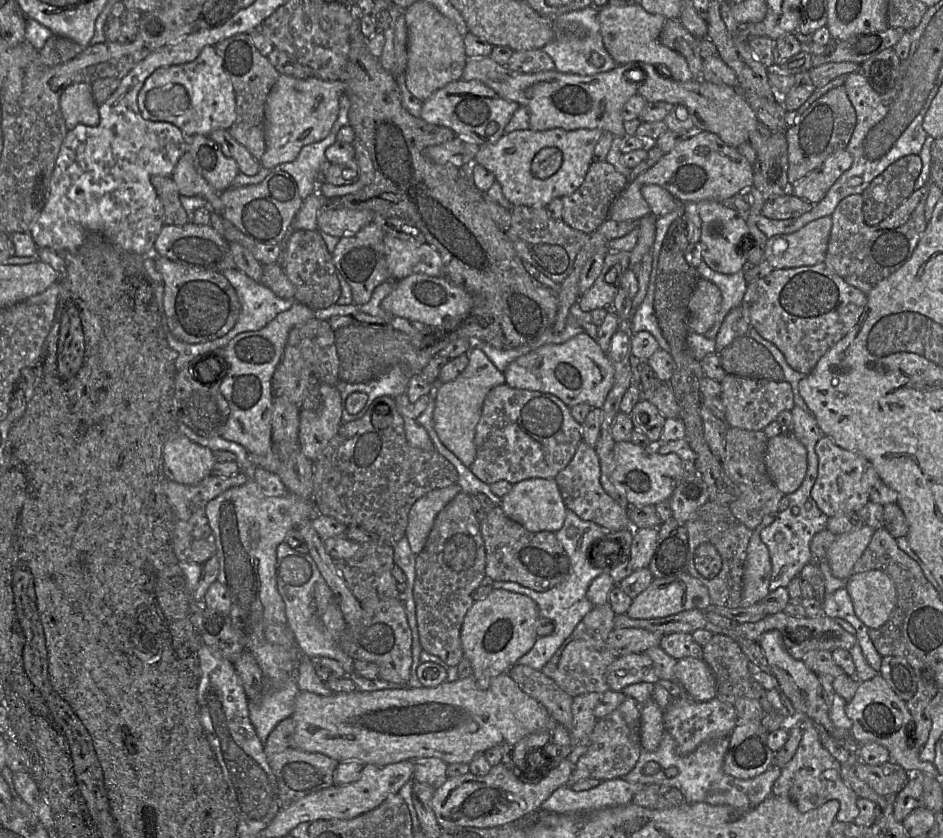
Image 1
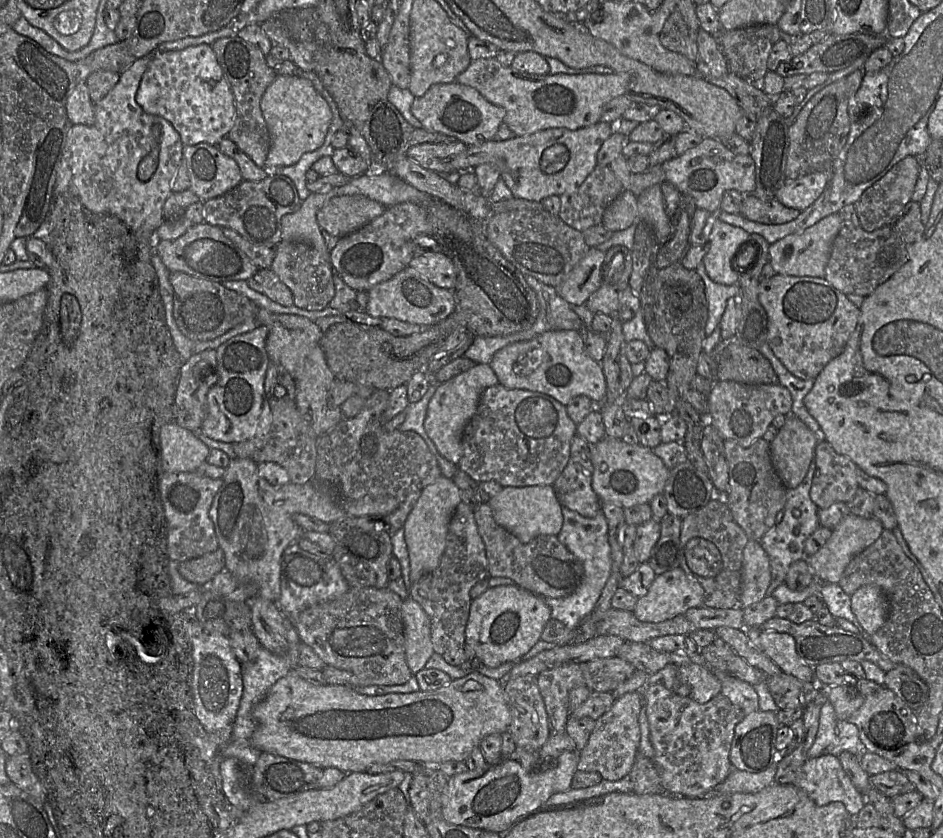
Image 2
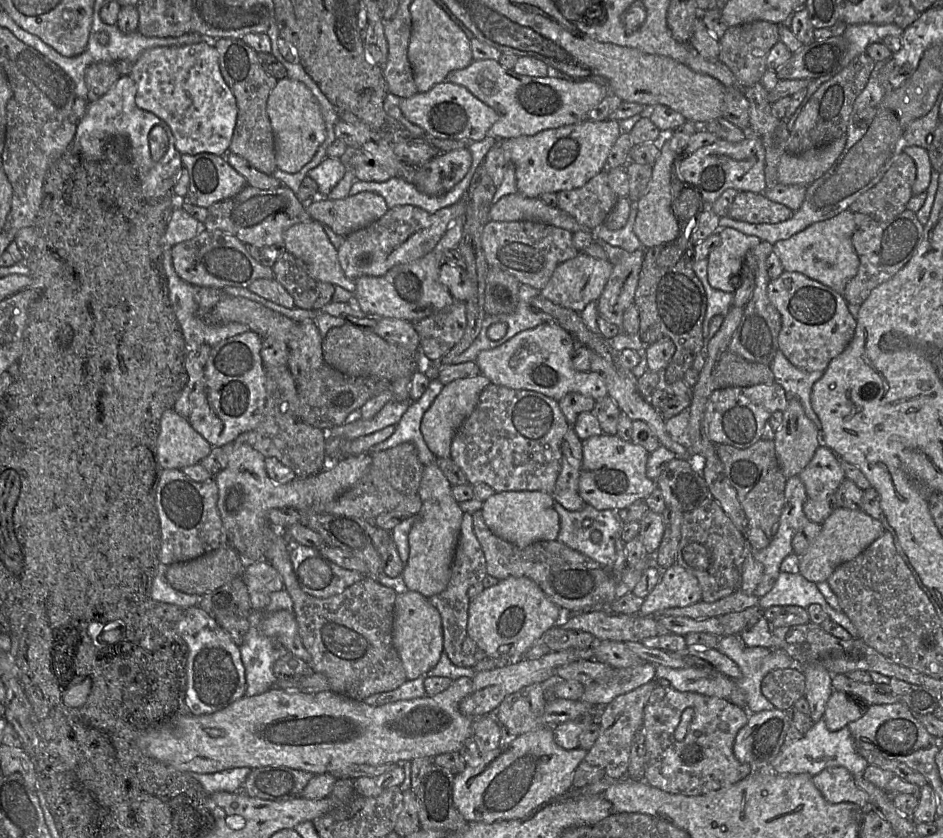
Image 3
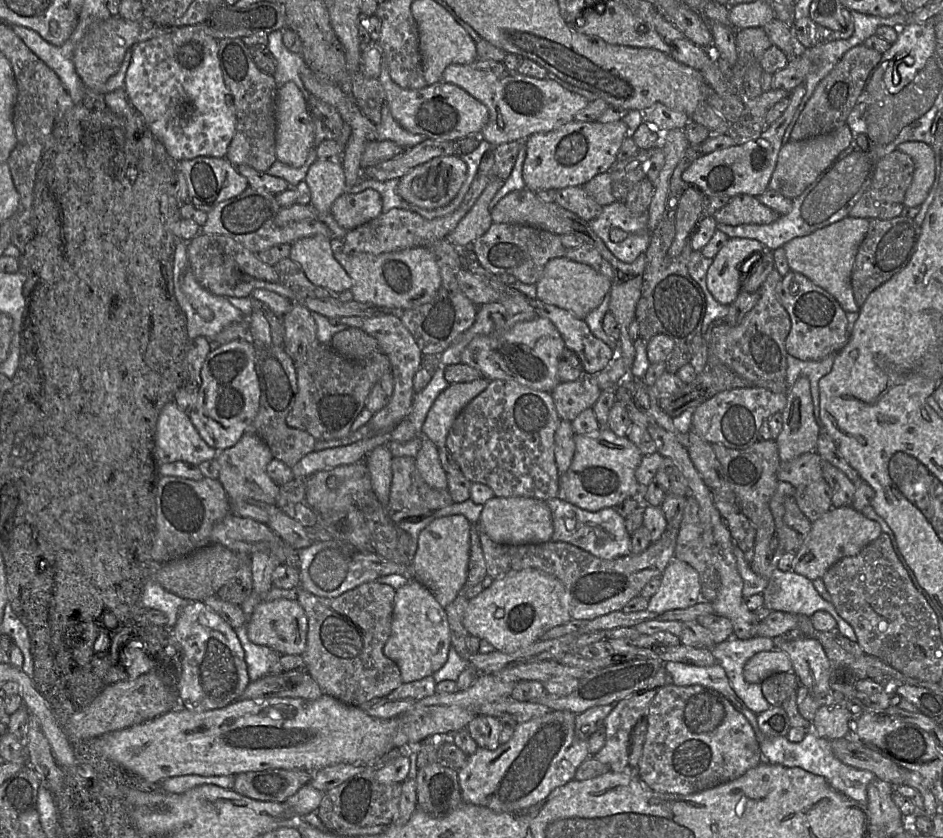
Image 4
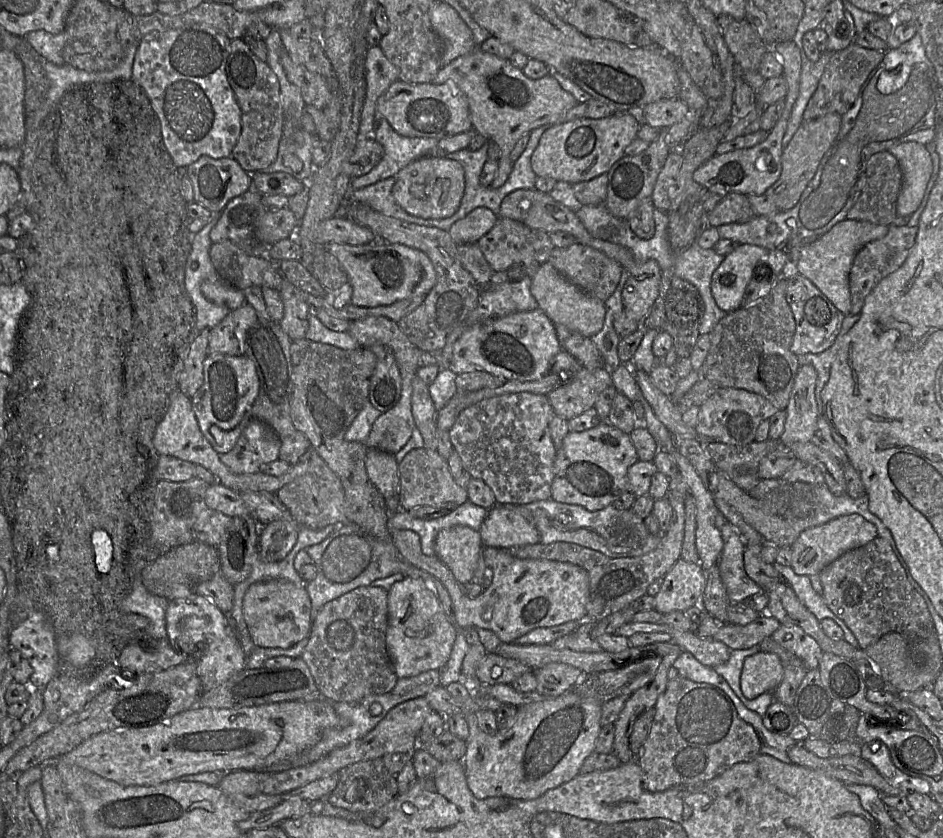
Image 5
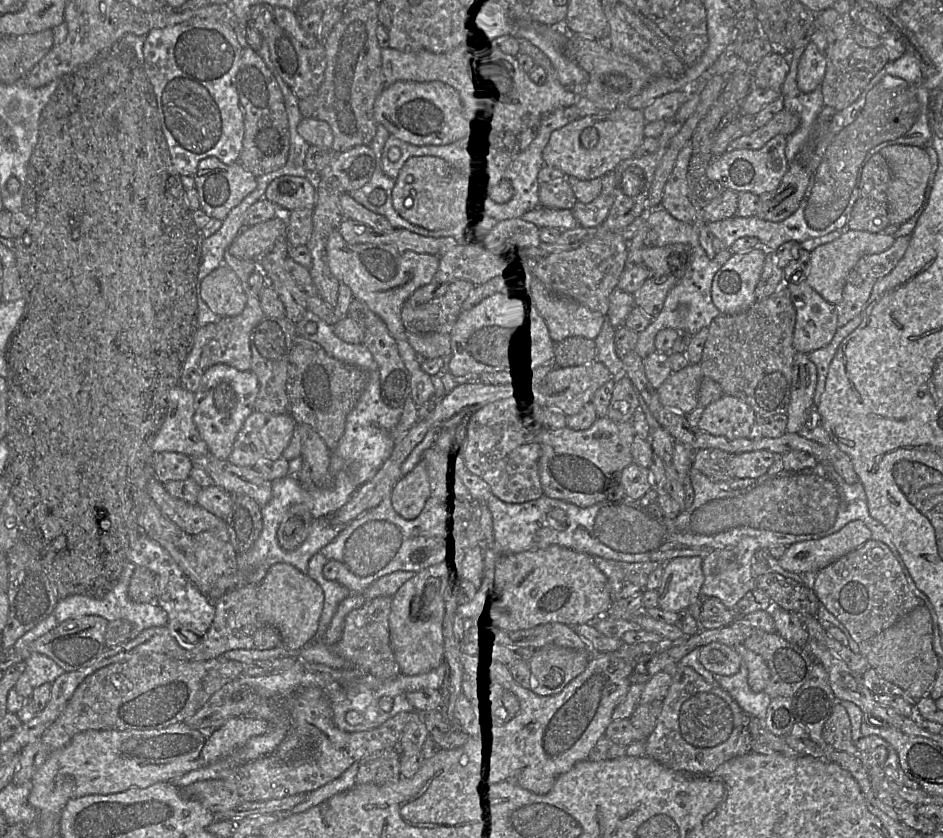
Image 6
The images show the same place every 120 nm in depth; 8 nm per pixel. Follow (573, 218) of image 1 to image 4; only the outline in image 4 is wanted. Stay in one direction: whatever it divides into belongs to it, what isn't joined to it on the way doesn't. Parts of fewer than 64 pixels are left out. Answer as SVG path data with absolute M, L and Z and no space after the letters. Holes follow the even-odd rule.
M569 186L556 190L555 203L586 222L598 217L602 211L602 206L585 192L583 186Z

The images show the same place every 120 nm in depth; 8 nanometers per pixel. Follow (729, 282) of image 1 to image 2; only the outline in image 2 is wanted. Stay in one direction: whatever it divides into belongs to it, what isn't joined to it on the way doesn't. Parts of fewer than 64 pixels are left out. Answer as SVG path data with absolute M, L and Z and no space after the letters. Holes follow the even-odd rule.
M703 262L698 264L696 272L701 276L705 285L705 294L708 301L708 320L705 334L709 336L719 326L729 298L740 292L740 285L739 283L723 285L714 282L708 276Z

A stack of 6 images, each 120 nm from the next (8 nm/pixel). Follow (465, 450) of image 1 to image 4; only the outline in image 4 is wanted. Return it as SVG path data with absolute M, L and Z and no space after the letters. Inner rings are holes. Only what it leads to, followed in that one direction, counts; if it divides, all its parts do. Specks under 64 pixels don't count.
M482 377L472 382L449 384L448 387L436 397L428 411L427 417L422 426L423 437L431 440L437 448L446 446L447 435L457 416L472 399L487 388L489 382L488 379Z

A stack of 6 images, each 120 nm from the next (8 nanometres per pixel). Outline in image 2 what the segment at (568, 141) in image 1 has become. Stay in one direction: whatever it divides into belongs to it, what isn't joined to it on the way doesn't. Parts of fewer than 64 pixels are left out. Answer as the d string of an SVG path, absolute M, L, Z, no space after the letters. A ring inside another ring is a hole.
M599 121L577 130L549 128L508 140L470 145L452 160L452 169L467 171L481 164L494 164L513 197L542 202L549 196L571 193L580 187L597 165L597 153L604 141L616 131L615 126L616 123Z

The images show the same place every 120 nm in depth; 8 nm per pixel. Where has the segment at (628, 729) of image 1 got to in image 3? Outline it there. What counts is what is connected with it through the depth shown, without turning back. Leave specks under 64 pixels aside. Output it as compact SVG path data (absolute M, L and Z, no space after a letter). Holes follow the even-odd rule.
M653 680L630 692L617 696L600 709L598 714L599 736L594 745L587 751L584 761L590 765L603 768L605 778L620 780L626 777L632 742L636 732L643 726L645 704L655 686L656 681Z

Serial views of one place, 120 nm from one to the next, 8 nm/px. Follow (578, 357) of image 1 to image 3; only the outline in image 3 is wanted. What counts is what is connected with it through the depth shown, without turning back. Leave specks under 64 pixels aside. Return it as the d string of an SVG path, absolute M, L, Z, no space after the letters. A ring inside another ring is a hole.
M545 322L518 333L496 348L481 351L475 362L481 374L495 385L536 391L557 401L568 393L576 392L597 402L608 395L606 384L598 373L581 372L573 367L576 344L571 333L559 325Z

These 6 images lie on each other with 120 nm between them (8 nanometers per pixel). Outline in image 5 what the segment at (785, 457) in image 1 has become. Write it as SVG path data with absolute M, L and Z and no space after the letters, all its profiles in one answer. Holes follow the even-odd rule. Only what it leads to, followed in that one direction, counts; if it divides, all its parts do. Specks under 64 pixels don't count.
M812 365L799 366L789 403L785 409L784 431L779 438L783 446L812 440L818 421L816 382L817 372Z

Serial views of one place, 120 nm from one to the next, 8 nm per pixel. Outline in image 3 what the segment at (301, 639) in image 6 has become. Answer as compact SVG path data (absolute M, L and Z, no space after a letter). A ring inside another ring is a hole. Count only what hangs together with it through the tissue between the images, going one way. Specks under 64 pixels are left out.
M286 610L267 613L261 624L261 632L279 641L289 653L310 663L311 656L303 646L294 613Z

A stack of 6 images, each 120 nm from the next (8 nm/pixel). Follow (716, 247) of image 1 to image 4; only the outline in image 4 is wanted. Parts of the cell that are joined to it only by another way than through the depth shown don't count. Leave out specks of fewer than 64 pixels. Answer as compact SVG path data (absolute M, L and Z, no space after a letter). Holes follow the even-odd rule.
M730 238L727 241L707 272L707 287L719 303L730 305L735 301L750 274L747 265L751 264L752 269L753 258L765 249L754 239Z

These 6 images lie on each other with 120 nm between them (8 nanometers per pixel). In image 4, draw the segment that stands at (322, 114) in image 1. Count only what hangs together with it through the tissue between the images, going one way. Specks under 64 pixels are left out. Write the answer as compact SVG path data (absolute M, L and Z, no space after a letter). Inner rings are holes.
M287 82L277 89L275 112L275 150L277 160L293 168L301 167L306 162L308 154L313 147L315 125L306 97L294 82Z

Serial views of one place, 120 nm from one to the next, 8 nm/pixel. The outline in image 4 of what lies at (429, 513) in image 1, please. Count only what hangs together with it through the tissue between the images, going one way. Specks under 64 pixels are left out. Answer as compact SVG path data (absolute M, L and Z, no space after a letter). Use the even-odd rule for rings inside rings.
M426 437L416 457L416 468L424 481L435 489L448 489L447 473L439 461L438 448ZM461 514L433 520L418 536L418 545L409 563L411 580L426 587L445 610L463 587L468 573L471 523Z

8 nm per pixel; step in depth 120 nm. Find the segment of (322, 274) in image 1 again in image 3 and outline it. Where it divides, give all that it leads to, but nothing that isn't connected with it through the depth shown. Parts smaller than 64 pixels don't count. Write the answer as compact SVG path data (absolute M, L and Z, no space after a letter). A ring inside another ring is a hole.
M285 251L272 266L274 278L292 296L295 307L318 310L331 302L334 285L312 278L305 264Z

